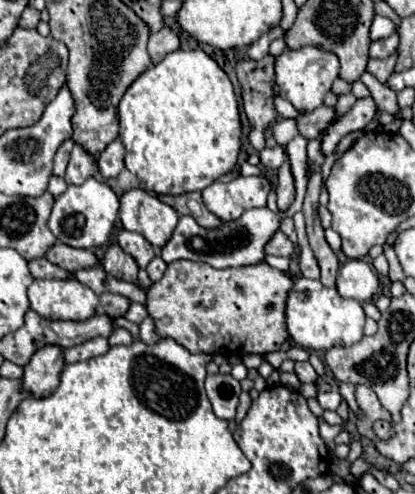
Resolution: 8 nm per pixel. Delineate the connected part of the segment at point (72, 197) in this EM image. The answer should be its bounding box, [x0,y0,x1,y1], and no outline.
[48,176,120,248]

